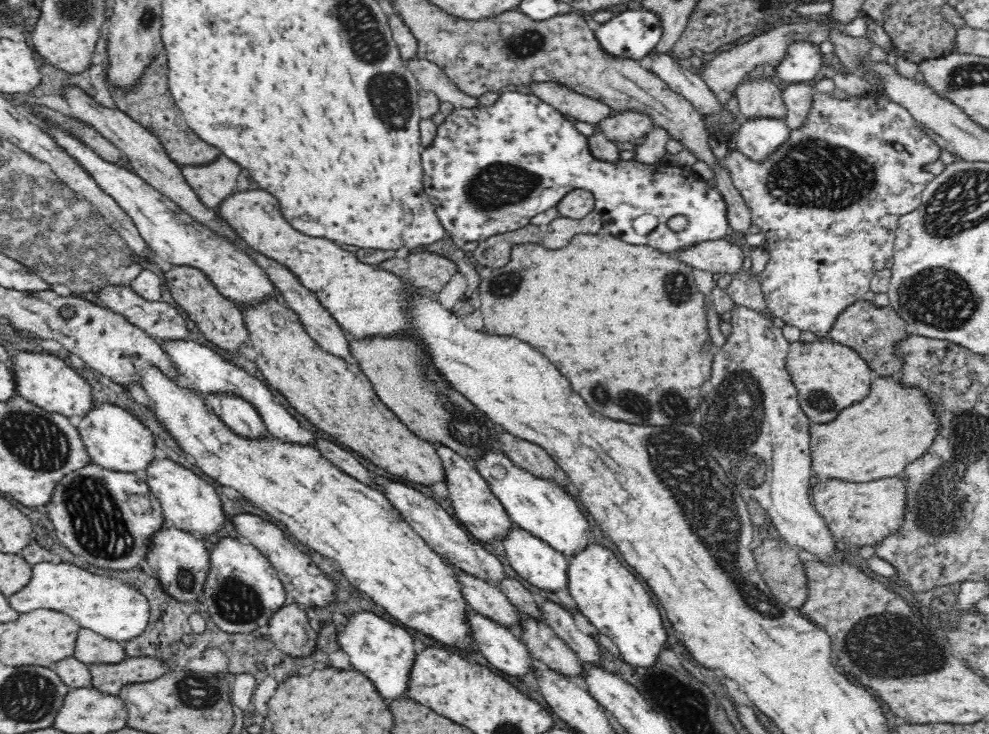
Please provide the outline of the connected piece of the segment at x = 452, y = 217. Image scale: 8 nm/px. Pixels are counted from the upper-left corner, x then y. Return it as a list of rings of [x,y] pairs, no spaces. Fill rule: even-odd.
[[[503,91],[500,97],[493,106],[478,106],[477,108],[462,108],[455,109],[450,115],[446,116],[444,122],[437,126],[436,136],[432,140],[430,146],[425,147],[424,152],[421,154],[421,165],[424,171],[424,190],[429,196],[430,202],[434,205],[436,214],[439,221],[445,228],[450,238],[454,236],[465,240],[466,242],[484,241],[489,236],[495,234],[505,233],[519,229],[530,223],[530,219],[537,214],[548,210],[549,208],[556,207],[559,200],[566,196],[571,190],[585,189],[592,192],[595,198],[595,208],[601,213],[602,217],[602,232],[610,232],[614,236],[618,236],[620,240],[624,242],[630,242],[630,244],[644,244],[644,246],[652,246],[656,250],[662,251],[664,254],[678,254],[682,250],[688,250],[692,246],[696,246],[696,243],[709,240],[727,239],[727,232],[730,229],[727,219],[727,206],[722,198],[718,189],[709,185],[706,181],[702,180],[692,167],[676,167],[669,165],[663,161],[656,162],[654,164],[642,164],[635,160],[624,161],[622,159],[616,162],[606,162],[592,156],[590,152],[587,136],[582,135],[572,122],[568,121],[565,116],[557,109],[544,102],[540,97],[536,97],[534,94],[527,95],[513,91]],[[642,214],[653,214],[658,220],[658,225],[646,236],[640,236],[636,233],[632,222]],[[678,214],[687,216],[688,226],[679,232],[676,232],[668,227],[667,220]]]

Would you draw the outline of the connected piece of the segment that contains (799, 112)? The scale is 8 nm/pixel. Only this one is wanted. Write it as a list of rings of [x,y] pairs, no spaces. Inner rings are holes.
[[[788,83],[782,90],[781,97],[786,105],[785,124],[792,129],[800,128],[812,108],[814,88],[805,83]]]

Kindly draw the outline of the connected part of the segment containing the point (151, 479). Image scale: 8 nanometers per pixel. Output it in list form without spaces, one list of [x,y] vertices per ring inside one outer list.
[[[154,457],[145,471],[146,484],[150,487],[152,494],[160,501],[163,518],[172,522],[178,530],[195,532],[194,535],[200,538],[212,534],[224,526],[222,502],[218,500],[214,488],[194,472],[190,472],[189,468],[177,464],[168,457]]]

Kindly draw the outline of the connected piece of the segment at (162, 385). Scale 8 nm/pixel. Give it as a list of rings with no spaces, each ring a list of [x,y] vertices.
[[[138,355],[133,359],[129,357],[129,360],[137,370],[140,388],[145,392],[147,400],[153,404],[155,419],[181,451],[194,458],[200,470],[204,470],[205,474],[218,481],[224,488],[242,494],[248,502],[254,504],[253,508],[262,509],[268,519],[281,526],[288,535],[294,536],[296,540],[310,546],[322,556],[334,558],[344,576],[352,584],[356,584],[356,588],[362,590],[374,603],[386,609],[390,616],[394,616],[394,620],[432,636],[431,641],[441,646],[472,648],[470,644],[475,640],[469,632],[465,614],[469,606],[462,595],[461,584],[458,584],[453,568],[412,530],[400,511],[396,510],[381,492],[369,488],[357,478],[333,466],[316,447],[284,443],[270,434],[259,439],[236,435],[216,413],[208,412],[206,401],[200,397],[200,393],[168,377],[160,368],[144,362]]]

